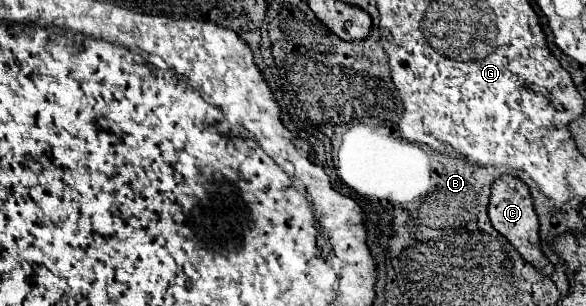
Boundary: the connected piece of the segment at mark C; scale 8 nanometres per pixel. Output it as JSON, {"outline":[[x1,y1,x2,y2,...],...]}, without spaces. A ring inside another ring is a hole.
{"outline":[[501,176,493,182,491,186,491,200,489,200,489,218,495,230,499,230,517,250,519,254,531,262,535,268,539,268,545,274,553,272,553,266,547,262,547,258,543,256,541,248,539,248,539,220,537,214,533,210,533,198,531,198,531,190,525,182,521,182,515,176]]}

